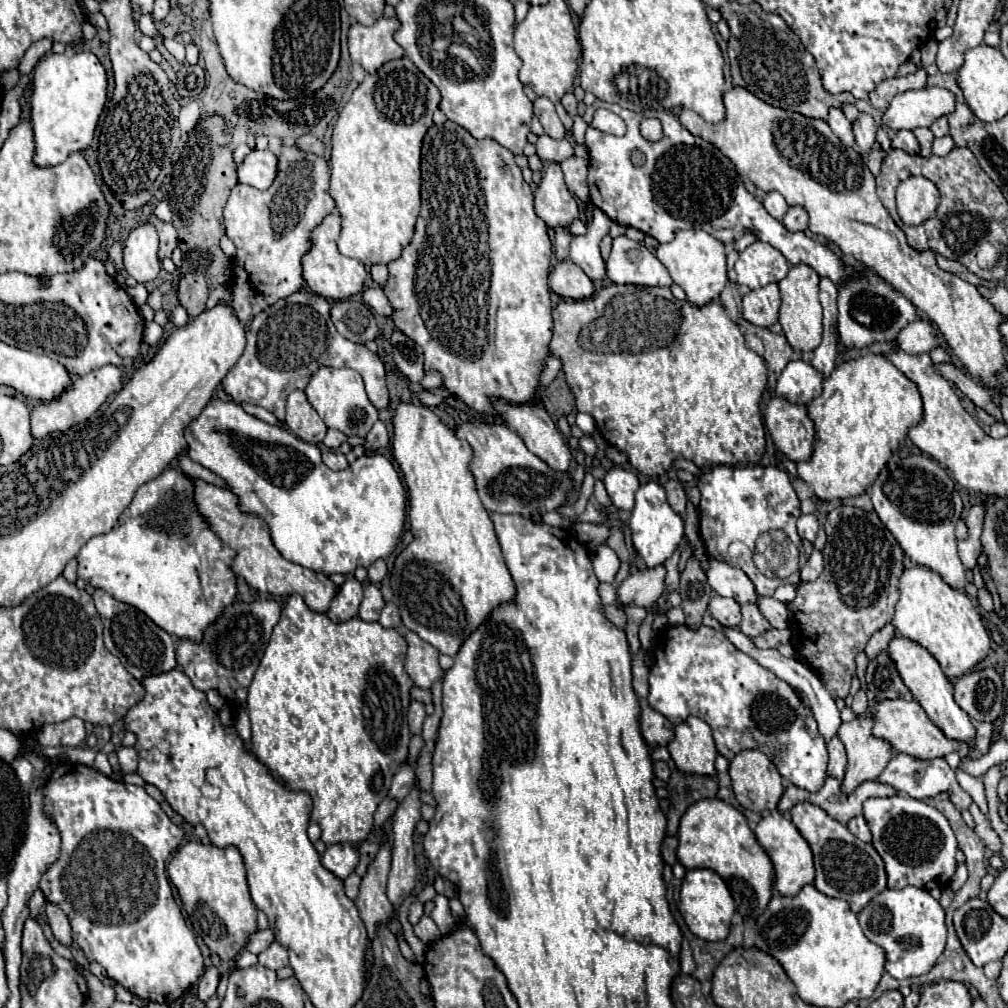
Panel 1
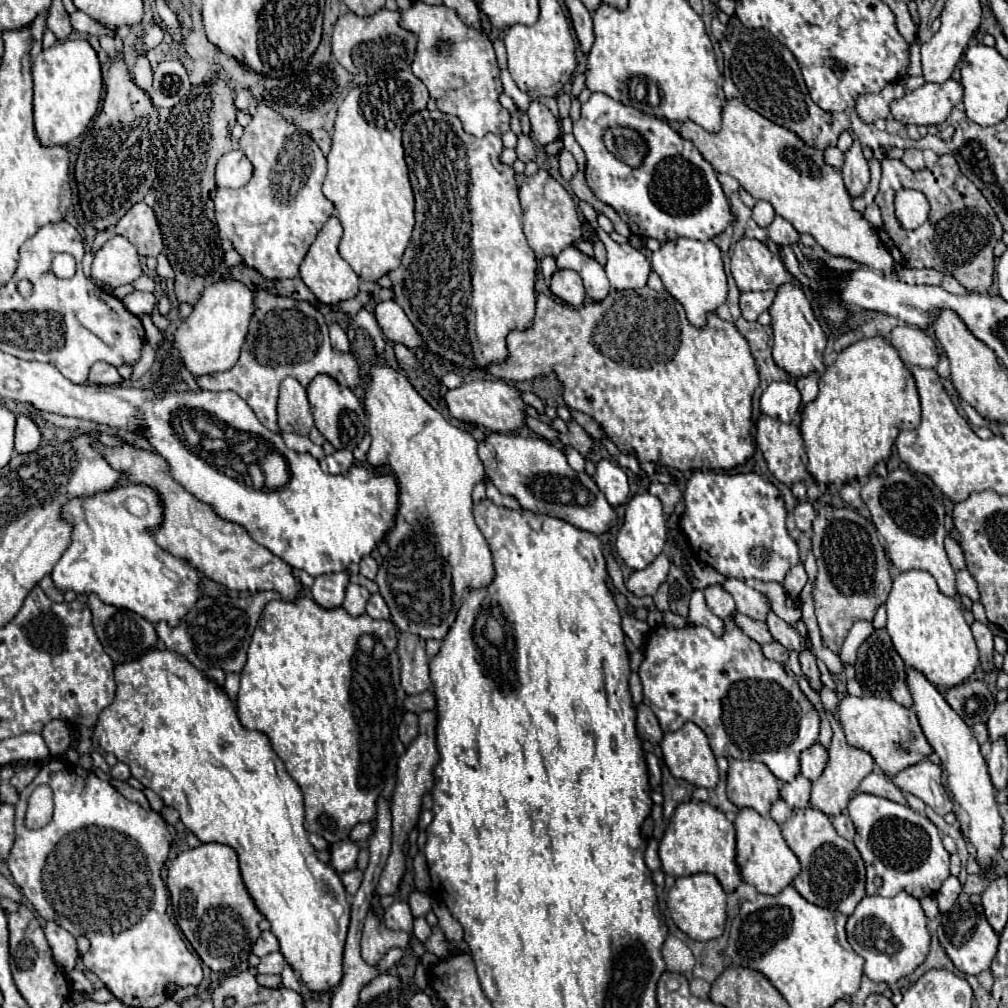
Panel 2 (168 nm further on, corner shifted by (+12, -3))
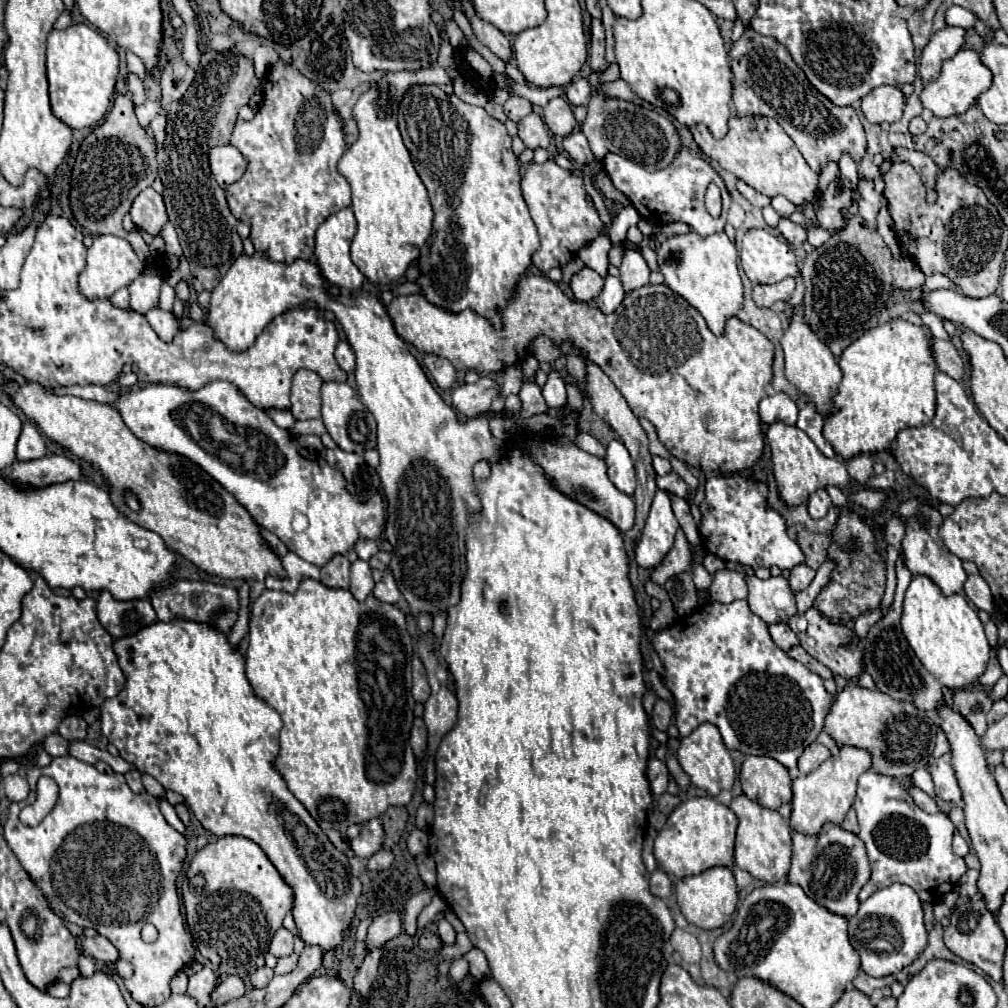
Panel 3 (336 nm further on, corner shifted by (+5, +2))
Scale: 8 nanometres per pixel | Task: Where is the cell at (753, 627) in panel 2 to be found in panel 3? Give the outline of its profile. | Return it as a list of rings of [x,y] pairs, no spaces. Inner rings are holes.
[[[775,623],[775,625],[769,625],[769,633],[773,637],[773,641],[783,649],[783,651],[789,651],[791,647],[799,645],[797,641],[797,635],[789,629],[789,625],[785,623]]]

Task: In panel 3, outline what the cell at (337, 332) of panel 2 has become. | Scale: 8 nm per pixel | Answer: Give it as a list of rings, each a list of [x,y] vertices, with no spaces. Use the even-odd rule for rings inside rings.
[[[339,341],[337,349],[335,349],[335,359],[337,359],[339,367],[341,367],[345,373],[353,373],[353,369],[355,369],[355,353],[353,353],[353,349],[349,347],[347,341]]]

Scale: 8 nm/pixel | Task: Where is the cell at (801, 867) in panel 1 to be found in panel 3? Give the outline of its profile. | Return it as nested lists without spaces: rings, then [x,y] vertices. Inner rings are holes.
[[[745,795],[731,801],[729,809],[737,815],[737,839],[735,839],[735,865],[749,871],[755,879],[765,883],[775,883],[787,877],[791,865],[791,827],[773,809],[765,809]]]

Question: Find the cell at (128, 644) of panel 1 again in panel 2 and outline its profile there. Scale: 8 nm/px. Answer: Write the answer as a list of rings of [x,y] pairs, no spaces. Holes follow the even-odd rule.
[[[88,594],[88,606],[92,610],[92,626],[96,630],[96,636],[102,644],[104,652],[112,658],[114,664],[124,664],[124,662],[138,660],[148,650],[158,648],[158,636],[156,636],[154,624],[144,620],[142,616],[138,616],[130,610],[122,610],[122,608],[104,604],[96,594]]]

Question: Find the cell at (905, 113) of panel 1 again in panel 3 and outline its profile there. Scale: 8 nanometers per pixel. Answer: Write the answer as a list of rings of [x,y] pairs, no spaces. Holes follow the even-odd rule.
[[[961,49],[953,59],[945,61],[941,77],[923,89],[921,101],[923,101],[923,107],[931,109],[937,117],[959,115],[975,105],[977,97],[985,89],[989,89],[991,81],[993,81],[993,73],[989,73],[989,67],[981,65],[981,55],[973,49]]]

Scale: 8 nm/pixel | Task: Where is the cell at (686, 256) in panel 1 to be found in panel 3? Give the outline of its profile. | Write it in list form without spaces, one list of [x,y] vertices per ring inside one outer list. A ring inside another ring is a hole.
[[[689,231],[685,235],[673,235],[673,237],[665,237],[659,247],[657,247],[657,263],[659,263],[659,271],[665,277],[665,285],[675,291],[677,295],[681,295],[685,301],[691,303],[691,307],[695,307],[707,321],[709,329],[721,337],[725,333],[725,321],[729,317],[735,317],[737,311],[743,307],[743,283],[741,277],[737,273],[737,249],[735,243],[729,241],[729,237],[725,233],[713,233],[713,235],[699,235],[695,231]]]

